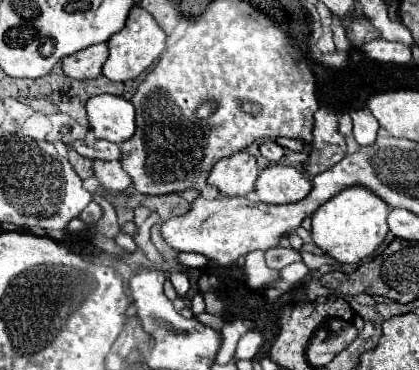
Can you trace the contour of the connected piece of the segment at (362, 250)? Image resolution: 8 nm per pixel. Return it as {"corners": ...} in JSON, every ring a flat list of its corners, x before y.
{"corners":[[347,187,327,203,323,203,311,217,313,243,341,263,359,263,369,257,385,239,389,207,365,187]]}

